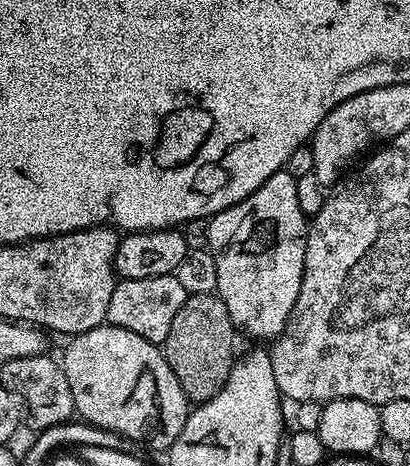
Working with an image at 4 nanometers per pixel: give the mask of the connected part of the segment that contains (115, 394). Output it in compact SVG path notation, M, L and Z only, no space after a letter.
M110 325L89 329L74 336L68 343L71 344L63 351L61 366L65 381L69 381L69 389L73 392L73 405L78 418L84 423L90 423L92 427L124 435L144 448L170 449L187 420L189 400L173 369L169 369L169 361L165 361L162 350L156 344L145 341L145 337L129 333L129 329Z

